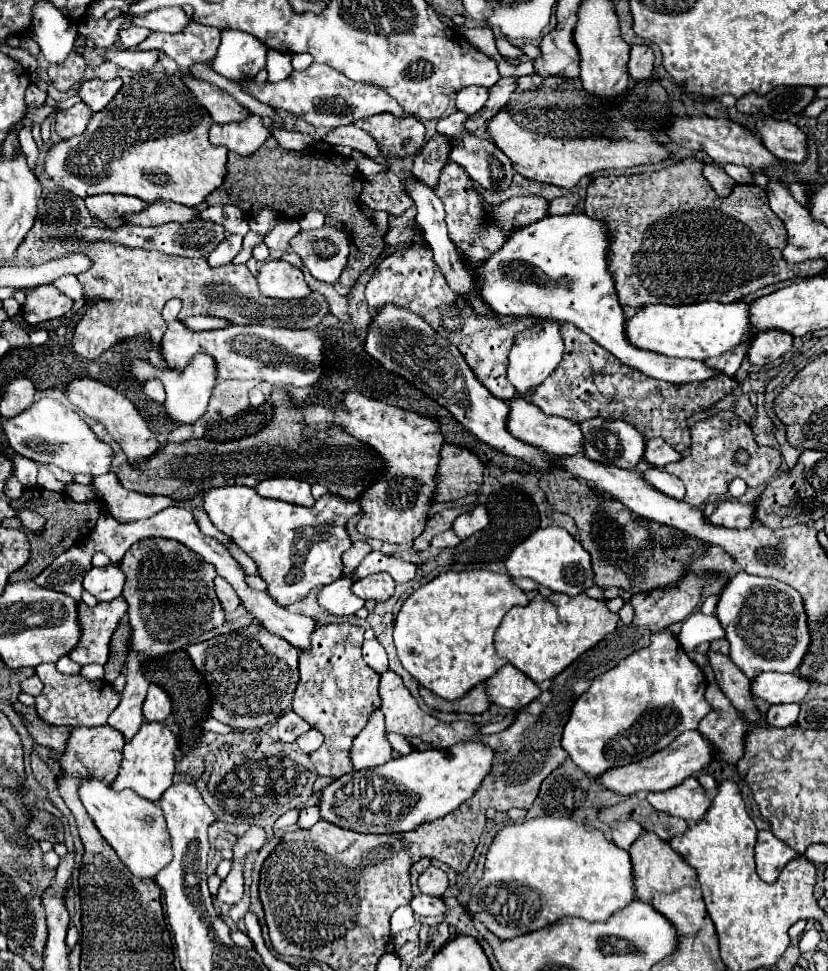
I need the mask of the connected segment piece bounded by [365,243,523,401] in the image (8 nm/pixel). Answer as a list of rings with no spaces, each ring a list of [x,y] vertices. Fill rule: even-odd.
[[[411,243],[407,249],[399,249],[385,257],[373,271],[365,297],[369,309],[377,309],[377,305],[393,301],[395,305],[405,305],[407,309],[413,309],[413,313],[423,315],[437,333],[445,333],[445,337],[449,337],[449,341],[461,349],[477,379],[483,381],[497,399],[507,401],[515,395],[513,385],[507,379],[507,355],[513,347],[515,335],[523,331],[521,317],[497,313],[493,317],[479,317],[473,311],[469,297],[459,297],[453,293],[445,275],[433,261],[433,251],[427,243]]]

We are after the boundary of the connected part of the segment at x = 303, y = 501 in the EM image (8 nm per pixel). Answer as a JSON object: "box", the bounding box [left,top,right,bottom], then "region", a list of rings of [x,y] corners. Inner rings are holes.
{"box":[257,477,313,505],"region":[[[273,477],[273,479],[265,479],[257,485],[257,493],[261,497],[269,497],[269,499],[281,499],[281,501],[289,501],[295,505],[313,505],[313,495],[311,495],[311,485],[301,481],[301,479],[293,479],[293,477]]]}

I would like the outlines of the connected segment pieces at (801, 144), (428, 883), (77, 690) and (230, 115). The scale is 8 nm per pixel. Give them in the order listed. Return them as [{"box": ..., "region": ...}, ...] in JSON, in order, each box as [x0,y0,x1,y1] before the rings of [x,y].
[{"box":[755,117,807,161],"region":[[[761,117],[755,123],[757,135],[763,145],[783,161],[805,161],[807,141],[805,133],[791,121],[777,121],[773,117]]]},{"box":[417,867,449,897],"region":[[[429,867],[425,873],[419,875],[417,885],[419,885],[419,891],[421,891],[421,893],[433,895],[433,897],[441,897],[441,895],[445,893],[449,881],[447,881],[447,875],[445,875],[441,869]]]},{"box":[35,663,119,727],"region":[[[55,663],[37,665],[35,671],[37,677],[43,681],[43,691],[35,697],[35,709],[41,719],[51,725],[99,727],[107,723],[107,717],[119,705],[119,695],[107,681],[87,681],[83,675],[63,675],[57,671]]]},{"box":[183,73,251,123],"region":[[[185,73],[183,75],[185,85],[189,85],[189,89],[193,91],[193,95],[201,101],[201,105],[209,111],[209,115],[213,117],[215,123],[233,123],[233,121],[245,121],[251,111],[241,107],[227,91],[205,83],[201,79],[193,79],[193,75]]]}]

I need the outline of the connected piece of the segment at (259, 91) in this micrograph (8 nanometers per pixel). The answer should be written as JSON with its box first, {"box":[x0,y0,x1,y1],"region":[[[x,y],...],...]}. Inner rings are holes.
{"box":[241,63,407,129],"region":[[[313,63],[305,71],[293,71],[285,81],[279,83],[265,83],[265,85],[257,85],[255,81],[241,81],[241,83],[261,103],[267,103],[275,109],[291,111],[313,127],[333,129],[337,125],[351,125],[357,119],[385,111],[401,117],[407,115],[401,109],[401,105],[397,105],[397,101],[393,101],[393,97],[389,97],[381,87],[369,83],[355,83],[345,75],[337,73],[335,69],[331,69],[329,65],[319,65],[319,63]]]}

